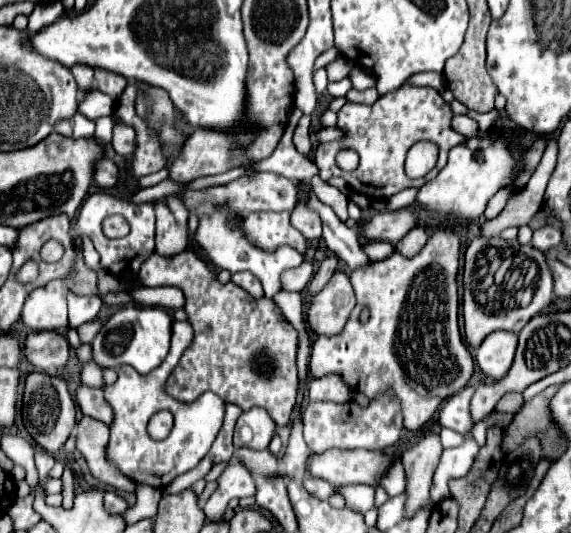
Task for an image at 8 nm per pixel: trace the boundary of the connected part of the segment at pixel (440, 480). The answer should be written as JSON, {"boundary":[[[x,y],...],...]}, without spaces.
{"boundary":[[[466,438],[466,442],[460,448],[444,450],[442,460],[440,460],[436,474],[434,474],[434,480],[432,480],[432,490],[430,490],[430,496],[434,498],[436,504],[450,496],[448,482],[452,478],[464,478],[470,472],[479,449],[476,442]]]}

